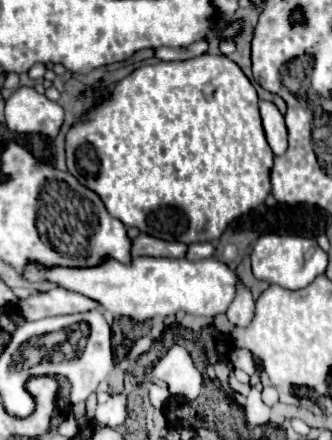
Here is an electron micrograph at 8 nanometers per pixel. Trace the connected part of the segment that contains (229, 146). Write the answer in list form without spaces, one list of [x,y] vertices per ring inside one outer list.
[[[202,54],[202,56],[190,58],[190,60],[182,60],[182,62],[158,62],[158,64],[148,64],[148,66],[136,68],[126,78],[118,80],[106,92],[104,100],[96,104],[96,108],[88,108],[78,118],[78,122],[70,126],[70,130],[66,134],[68,172],[72,172],[86,188],[90,188],[98,194],[114,218],[122,220],[126,226],[136,226],[140,232],[146,232],[154,238],[170,240],[170,242],[178,240],[182,244],[218,240],[222,236],[222,232],[226,230],[226,226],[234,218],[238,218],[238,216],[246,214],[248,210],[256,208],[258,204],[262,204],[266,200],[266,196],[270,194],[268,172],[272,168],[272,158],[274,158],[274,154],[268,148],[268,142],[264,140],[264,130],[262,130],[262,122],[260,122],[260,114],[258,114],[258,94],[256,94],[254,86],[250,84],[250,80],[246,78],[246,74],[240,70],[240,66],[222,54],[218,54],[218,56]]]

